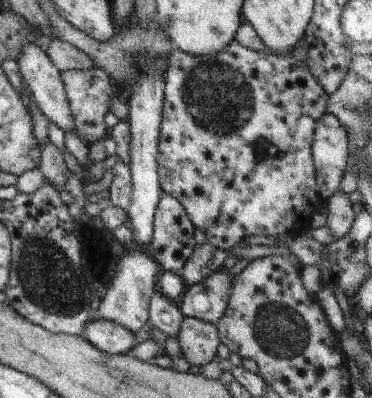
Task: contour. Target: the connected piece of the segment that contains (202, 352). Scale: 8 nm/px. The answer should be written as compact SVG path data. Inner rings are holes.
M183 317L176 335L182 357L198 367L214 360L221 343L216 325L193 317Z

